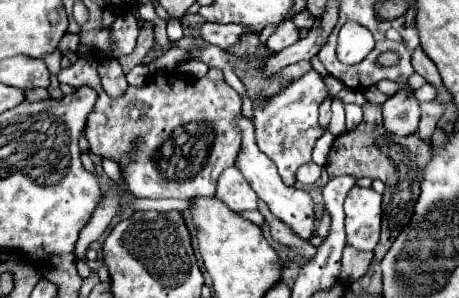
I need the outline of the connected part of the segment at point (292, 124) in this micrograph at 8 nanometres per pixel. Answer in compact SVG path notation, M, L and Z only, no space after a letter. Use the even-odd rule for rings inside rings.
M311 70L301 80L291 80L283 86L283 92L275 96L257 96L253 100L253 126L257 136L257 146L265 152L279 168L279 176L285 184L295 184L295 172L299 166L311 162L311 150L315 140L323 134L323 128L317 124L317 106L323 98L331 98L323 78Z

